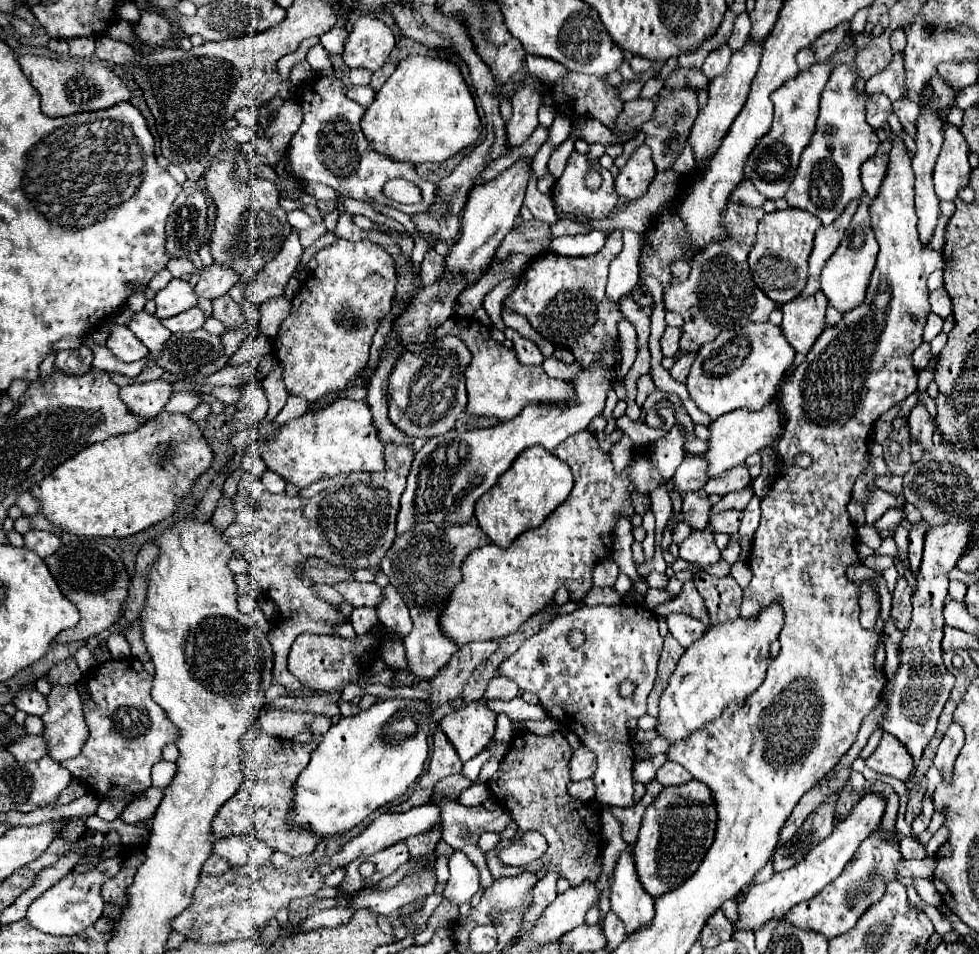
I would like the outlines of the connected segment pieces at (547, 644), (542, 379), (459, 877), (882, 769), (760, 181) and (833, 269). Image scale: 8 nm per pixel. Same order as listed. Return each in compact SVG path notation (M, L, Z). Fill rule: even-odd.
M618 603L618 605L596 605L596 607L580 607L566 615L556 615L550 625L540 629L536 635L526 639L522 647L508 659L500 663L498 673L512 679L520 685L522 691L536 693L540 697L540 705L546 709L548 717L562 723L568 731L572 731L580 743L596 755L598 769L594 773L596 785L596 801L612 807L632 807L632 765L634 765L634 747L630 745L630 729L628 719L640 719L646 715L646 697L654 687L656 665L662 651L662 637L658 633L656 615L640 603ZM572 631L582 631L586 641L582 647L572 647L568 637ZM624 679L632 679L636 683L636 693L630 699L622 699L618 687Z
M454 315L434 331L436 337L444 337L448 333L460 337L472 353L472 363L466 369L468 413L496 417L500 421L506 421L506 419L514 419L526 405L532 405L532 403L574 405L574 385L572 383L548 377L540 365L530 365L530 367L522 365L516 359L514 349L508 349L502 343L488 341L488 327L476 321L474 317Z
M456 851L450 857L450 879L442 891L442 899L452 901L454 907L460 907L472 901L478 889L480 889L478 869L462 851Z
M884 733L880 745L866 759L866 765L876 773L908 781L912 771L912 757L906 753L906 747L894 735Z
M832 57L824 63L814 63L810 69L800 71L794 79L788 79L780 89L774 91L774 121L770 131L758 139L758 145L752 149L750 157L744 165L744 175L752 179L756 189L766 195L766 199L784 197L794 171L798 167L800 153L808 145L814 125L818 119L818 103L820 93L830 77L832 71Z
M864 199L852 217L852 221L850 221L850 225L842 237L840 247L834 251L834 255L830 257L830 261L826 263L826 267L822 269L822 275L820 275L824 295L828 297L830 305L834 305L842 313L858 307L864 301L868 279L870 279L870 273L872 273L874 263L876 263L878 243L876 243L872 225L870 225L868 211L870 211L870 199Z

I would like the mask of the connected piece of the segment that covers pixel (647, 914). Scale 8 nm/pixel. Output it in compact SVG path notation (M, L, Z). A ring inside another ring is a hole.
M628 845L616 859L614 881L610 885L610 909L624 921L626 933L636 931L638 925L650 923L654 917L654 899L638 881L632 849Z

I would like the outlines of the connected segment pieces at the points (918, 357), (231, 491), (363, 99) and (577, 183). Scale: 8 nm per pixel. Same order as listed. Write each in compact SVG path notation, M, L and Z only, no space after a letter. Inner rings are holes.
M924 341L914 351L914 367L916 367L916 371L922 371L928 365L928 361L930 361L930 345Z
M237 469L234 471L226 481L224 481L224 487L222 487L222 499L233 498L237 492L237 485L243 475L244 471Z
M350 87L350 89L346 89L346 95L350 97L350 99L354 99L356 103L360 103L362 107L368 107L372 101L374 101L374 91L372 91L372 87Z
M572 151L572 155L568 157L568 163L566 163L566 169L562 173L562 177L556 181L554 189L552 189L552 199L554 199L554 205L564 211L564 213L584 213L588 217L594 217L594 219L600 219L600 217L608 217L614 207L616 207L616 201L618 201L618 193L614 189L614 177L610 175L608 169L600 169L600 163L598 159L590 159L586 153L578 153L578 151ZM588 169L596 169L602 177L604 177L604 183L598 191L588 191L586 185L584 185L584 175Z

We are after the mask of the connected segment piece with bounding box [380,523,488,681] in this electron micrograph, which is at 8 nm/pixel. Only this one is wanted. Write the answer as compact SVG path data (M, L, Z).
M432 523L418 525L416 531L408 531L402 537L394 539L394 545L386 551L386 557L380 563L380 569L388 575L390 583L402 593L408 603L410 617L414 621L414 629L404 637L406 649L406 673L420 681L430 681L438 675L440 667L458 651L448 637L440 633L438 615L454 589L454 585L462 579L460 565L468 553L488 543L486 533L480 527L472 525L452 525L452 527L436 527Z

